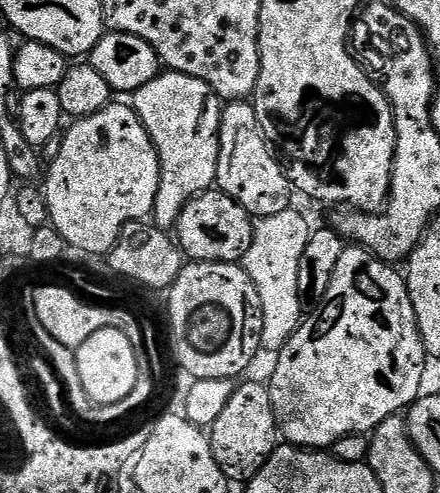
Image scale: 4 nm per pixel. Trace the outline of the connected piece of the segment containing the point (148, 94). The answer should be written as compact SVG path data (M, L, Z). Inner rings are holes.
M162 71L152 83L144 83L144 87L132 94L132 107L148 131L160 163L160 183L152 221L159 229L170 231L177 226L180 211L184 211L189 201L215 188L218 132L224 102L204 79Z

